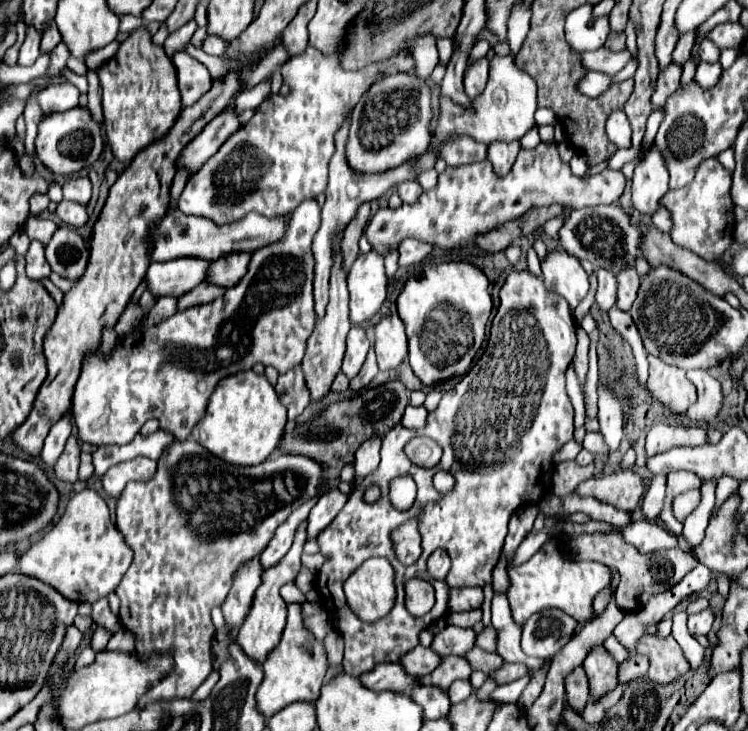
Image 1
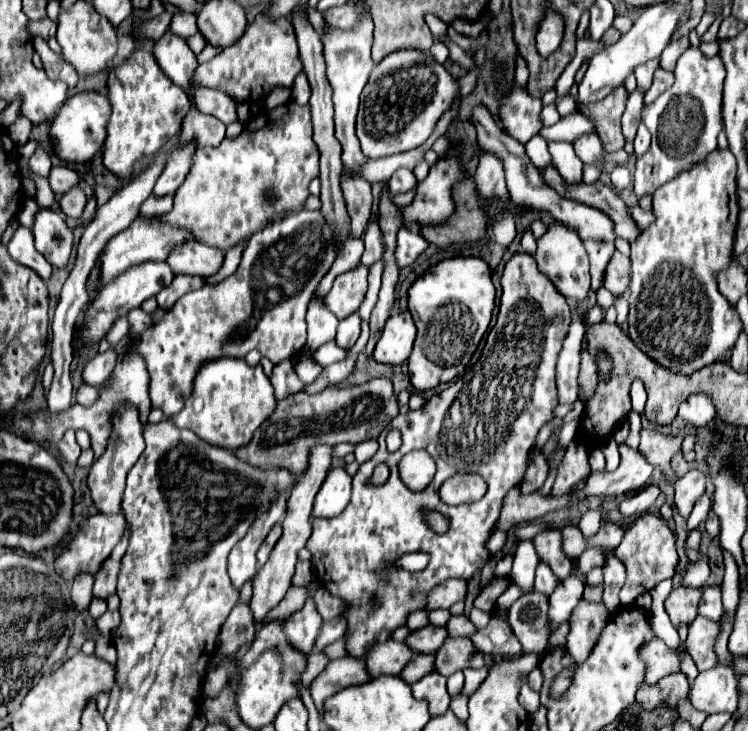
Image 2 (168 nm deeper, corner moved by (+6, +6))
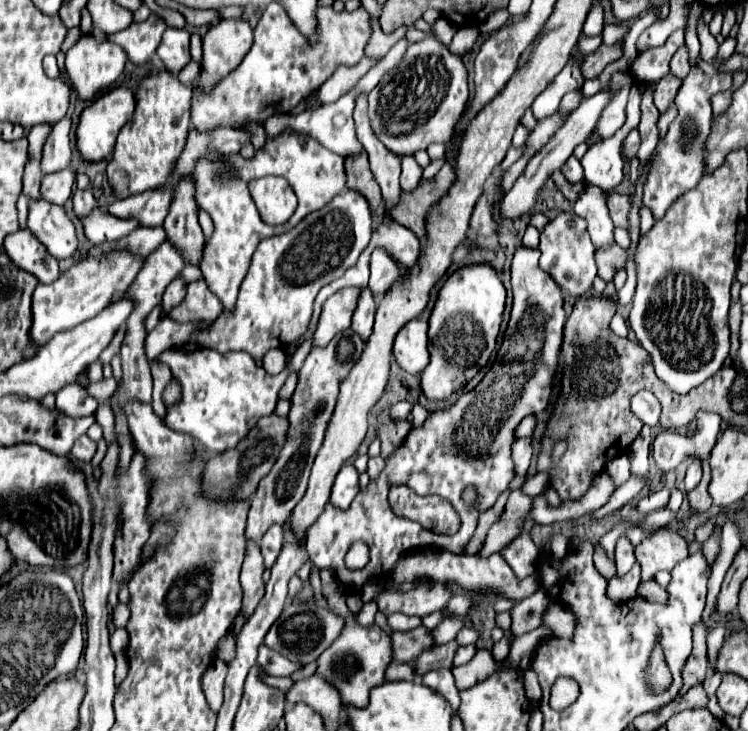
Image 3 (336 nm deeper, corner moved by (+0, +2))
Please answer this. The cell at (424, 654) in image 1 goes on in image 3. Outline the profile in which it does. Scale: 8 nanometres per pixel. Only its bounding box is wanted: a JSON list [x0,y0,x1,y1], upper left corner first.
[316,579,392,707]

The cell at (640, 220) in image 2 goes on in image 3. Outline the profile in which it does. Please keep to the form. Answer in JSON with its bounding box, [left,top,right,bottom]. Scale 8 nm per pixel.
[606,191,632,229]

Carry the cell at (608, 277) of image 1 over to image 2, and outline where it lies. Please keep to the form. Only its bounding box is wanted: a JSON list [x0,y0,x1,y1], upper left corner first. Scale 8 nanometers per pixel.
[586,241,614,291]

